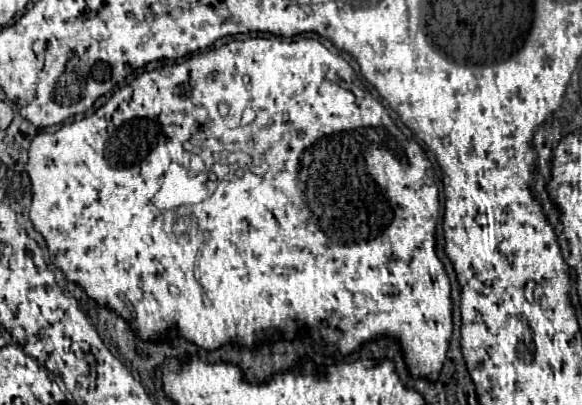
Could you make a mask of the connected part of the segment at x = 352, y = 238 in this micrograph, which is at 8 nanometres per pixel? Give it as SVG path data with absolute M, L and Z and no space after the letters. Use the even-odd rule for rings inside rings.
M270 35L253 37L245 41L231 41L223 47L209 49L183 63L163 65L153 71L145 71L129 85L121 87L113 97L99 107L93 115L63 125L57 133L39 133L29 147L29 159L25 171L31 179L33 203L31 203L31 223L39 231L49 247L49 257L55 267L59 267L67 281L85 289L85 293L99 305L115 311L125 319L141 341L161 341L165 337L183 337L207 351L219 349L223 345L239 345L243 349L255 349L257 337L265 329L311 329L317 323L325 323L341 331L339 351L349 355L361 349L367 341L377 337L395 339L403 351L409 375L415 379L437 381L441 367L447 357L453 321L451 321L451 283L445 273L443 263L435 253L435 225L439 217L439 191L431 177L431 164L421 145L407 139L403 131L393 123L387 109L375 99L357 79L351 65L325 49L317 39L285 39ZM219 105L227 105L227 113L219 113ZM245 107L255 111L255 119L249 125L241 125L241 113ZM191 157L201 157L205 163L205 173L211 165L223 161L229 165L229 173L219 181L215 177L215 193L193 205L189 209L197 221L197 233L191 225L165 225L165 211L153 205L153 195L159 191L163 177L171 161L189 167Z

